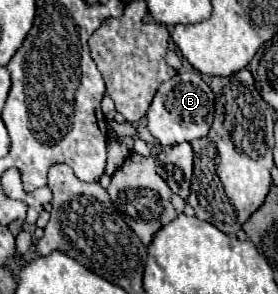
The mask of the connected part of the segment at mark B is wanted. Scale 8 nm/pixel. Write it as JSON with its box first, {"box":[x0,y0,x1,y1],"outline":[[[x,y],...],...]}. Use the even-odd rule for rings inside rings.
{"box":[147,72,215,146],"outline":[[[177,72],[171,80],[159,86],[147,110],[147,128],[161,146],[175,146],[185,140],[193,142],[197,138],[207,136],[215,114],[213,104],[213,92],[199,72]]]}

